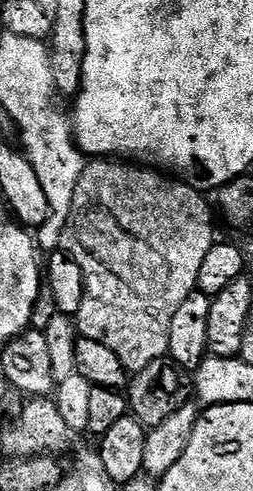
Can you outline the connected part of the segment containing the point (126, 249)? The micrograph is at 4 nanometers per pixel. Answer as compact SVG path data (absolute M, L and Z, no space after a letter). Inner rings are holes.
M93 160L86 165L83 176L77 185L75 192L75 200L73 208L80 208L81 212L101 212L105 214L109 220L113 220L117 224L117 228L129 236L131 240L135 240L137 244L121 244L121 269L117 272L95 272L91 268L91 260L87 264L79 264L79 268L83 272L83 280L85 281L85 295L83 296L83 304L79 308L79 312L75 316L77 323L77 333L87 340L99 340L99 344L107 344L107 348L111 348L111 352L115 352L115 356L119 356L119 360L123 360L125 369L130 372L136 372L147 368L147 364L152 362L160 362L169 353L169 337L171 336L171 320L175 316L175 312L179 308L179 304L183 304L183 300L187 300L187 296L191 296L197 290L197 281L199 280L199 268L203 264L203 259L207 256L207 252L211 252L211 248L215 245L215 237L213 238L213 218L215 222L215 214L209 206L204 202L202 191L197 190L194 186L187 182L182 182L176 177L170 176L165 172L158 172L153 168L146 168L141 164L130 164L125 160ZM121 276L130 278L130 290L121 290Z

